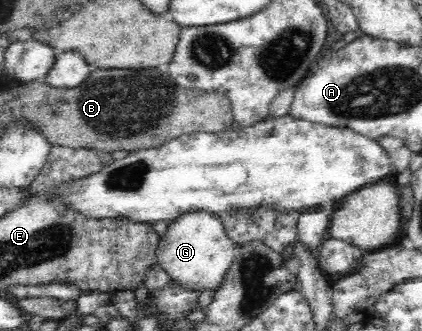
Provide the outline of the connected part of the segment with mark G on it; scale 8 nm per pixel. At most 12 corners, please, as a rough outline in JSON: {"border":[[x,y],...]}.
{"border":[[220,215],[168,221],[156,260],[168,276],[220,287],[238,247]]}

